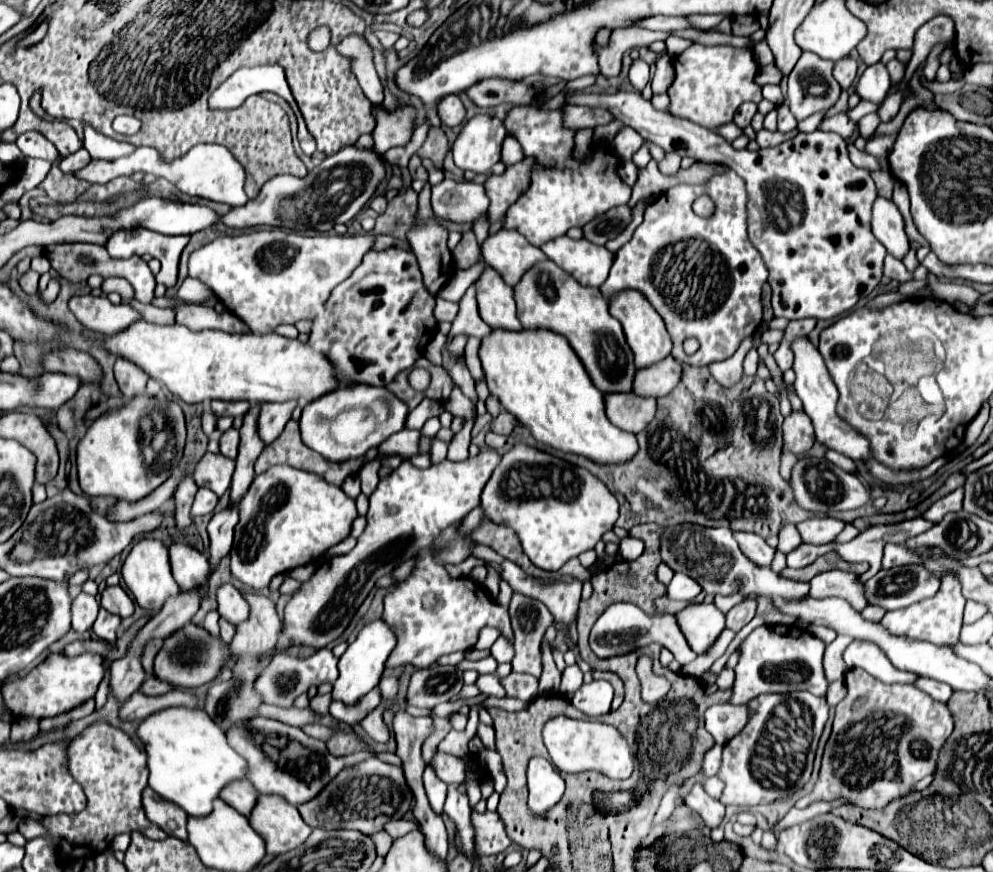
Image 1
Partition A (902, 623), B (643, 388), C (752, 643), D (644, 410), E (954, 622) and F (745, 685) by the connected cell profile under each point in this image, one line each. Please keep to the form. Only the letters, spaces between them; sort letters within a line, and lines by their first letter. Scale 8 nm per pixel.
A E
B
C F
D

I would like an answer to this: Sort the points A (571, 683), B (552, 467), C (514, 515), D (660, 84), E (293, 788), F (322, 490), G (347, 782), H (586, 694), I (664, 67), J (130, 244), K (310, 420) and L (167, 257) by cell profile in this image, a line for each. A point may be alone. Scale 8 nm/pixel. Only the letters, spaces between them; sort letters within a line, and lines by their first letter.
A
B C
D I
E
F
G
H
J L
K

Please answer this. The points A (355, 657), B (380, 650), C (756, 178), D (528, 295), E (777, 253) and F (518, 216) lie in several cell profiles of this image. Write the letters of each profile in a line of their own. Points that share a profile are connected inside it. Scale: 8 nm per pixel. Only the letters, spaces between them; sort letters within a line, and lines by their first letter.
A B
C E
D
F

